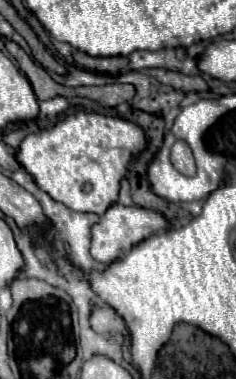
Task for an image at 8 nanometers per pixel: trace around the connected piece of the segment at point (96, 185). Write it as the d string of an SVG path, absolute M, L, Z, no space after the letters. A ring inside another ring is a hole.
M76 110L70 112L66 118L62 118L58 124L46 130L32 132L24 136L24 140L18 146L16 160L22 166L22 170L34 178L40 190L44 190L52 200L62 202L74 212L92 212L92 214L104 214L108 206L112 206L118 200L120 180L126 174L128 162L146 146L142 130L118 116L102 116L96 112L84 112Z

